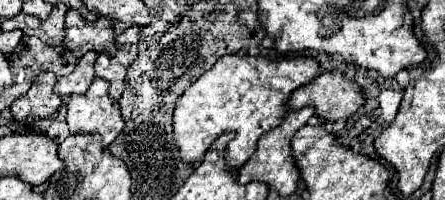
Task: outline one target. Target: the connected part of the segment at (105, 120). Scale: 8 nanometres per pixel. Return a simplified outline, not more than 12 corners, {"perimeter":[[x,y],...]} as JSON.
{"perimeter":[[109,82],[69,96],[71,134],[97,132],[107,148],[123,130]]}

